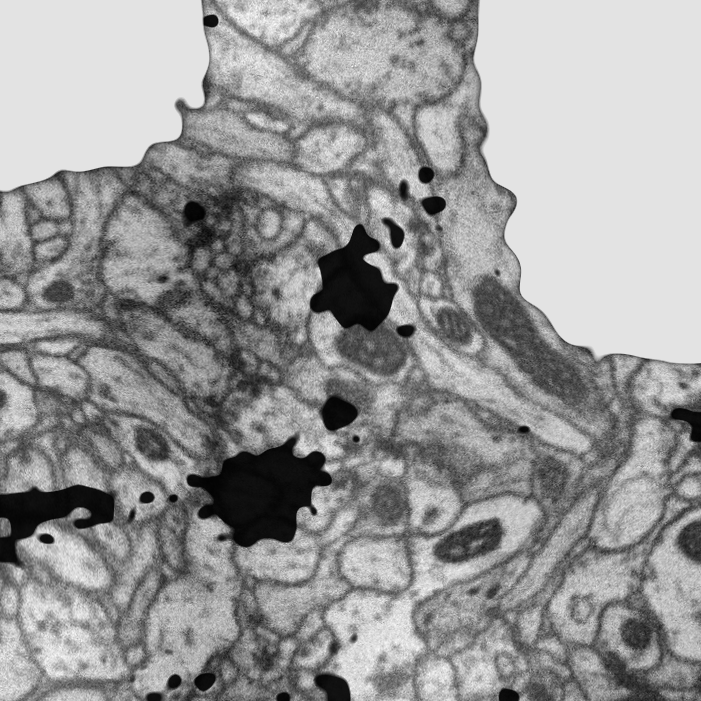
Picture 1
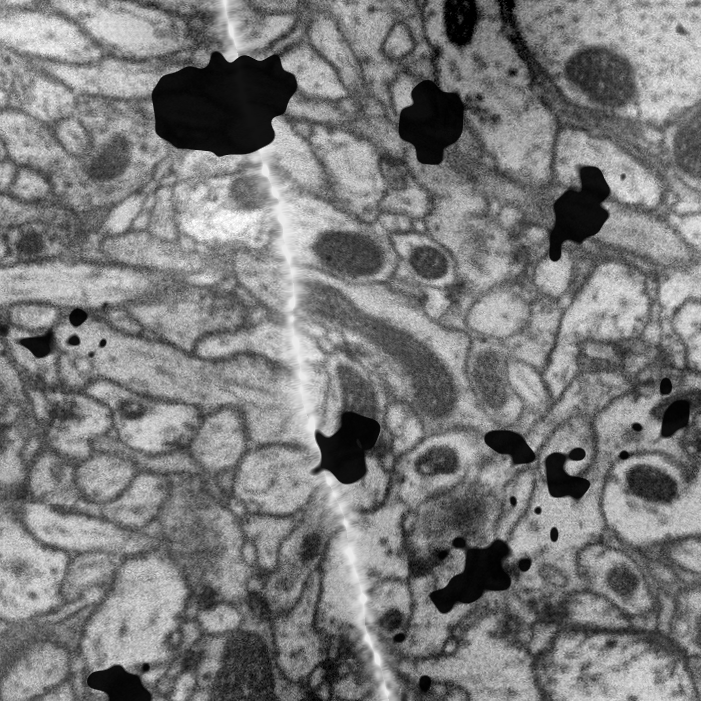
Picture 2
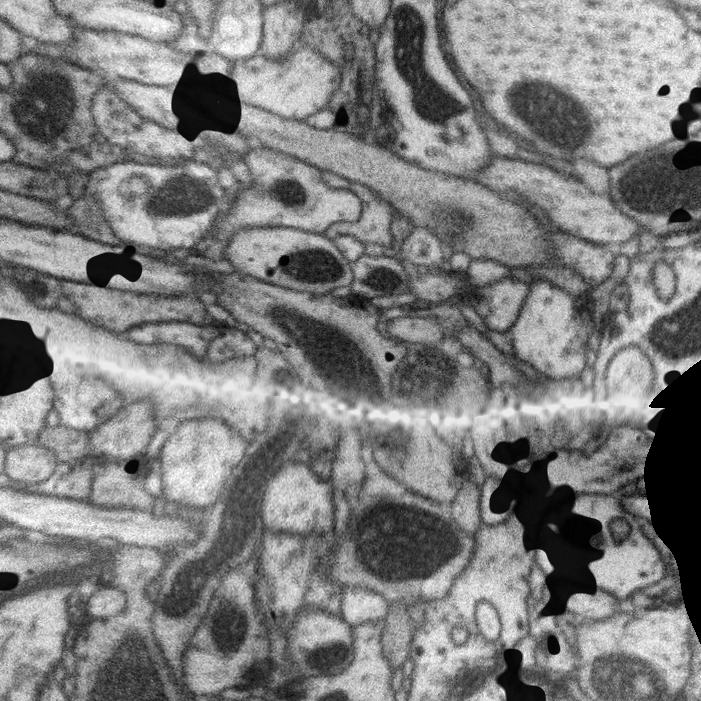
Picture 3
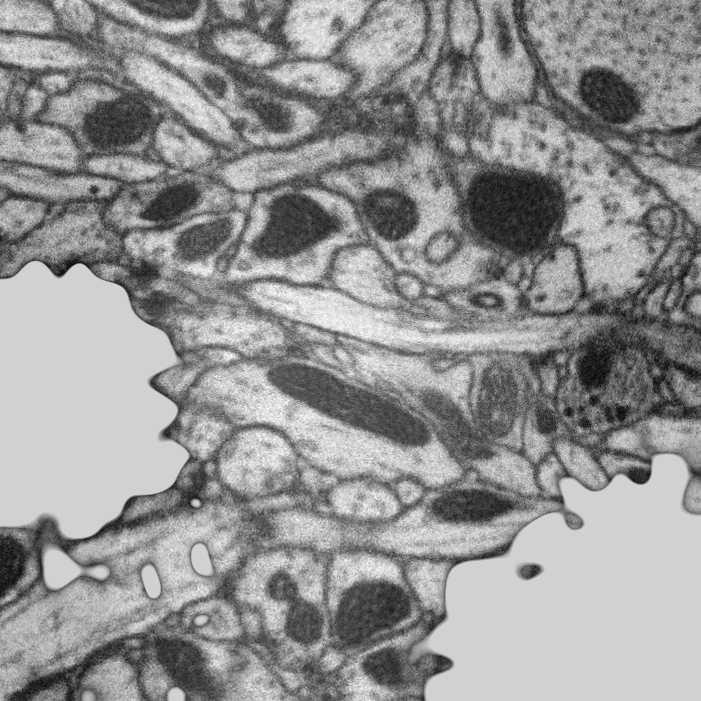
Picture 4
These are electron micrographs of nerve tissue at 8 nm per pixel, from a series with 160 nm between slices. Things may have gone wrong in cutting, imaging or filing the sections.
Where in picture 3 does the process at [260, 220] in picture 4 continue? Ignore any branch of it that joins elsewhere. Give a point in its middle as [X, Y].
[290, 194]

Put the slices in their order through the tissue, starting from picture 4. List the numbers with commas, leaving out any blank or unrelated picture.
4, 3, 2, 1

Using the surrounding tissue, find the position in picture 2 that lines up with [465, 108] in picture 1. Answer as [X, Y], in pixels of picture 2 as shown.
[428, 64]

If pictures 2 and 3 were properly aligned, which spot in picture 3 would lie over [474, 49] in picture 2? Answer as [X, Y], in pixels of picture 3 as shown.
[411, 64]

